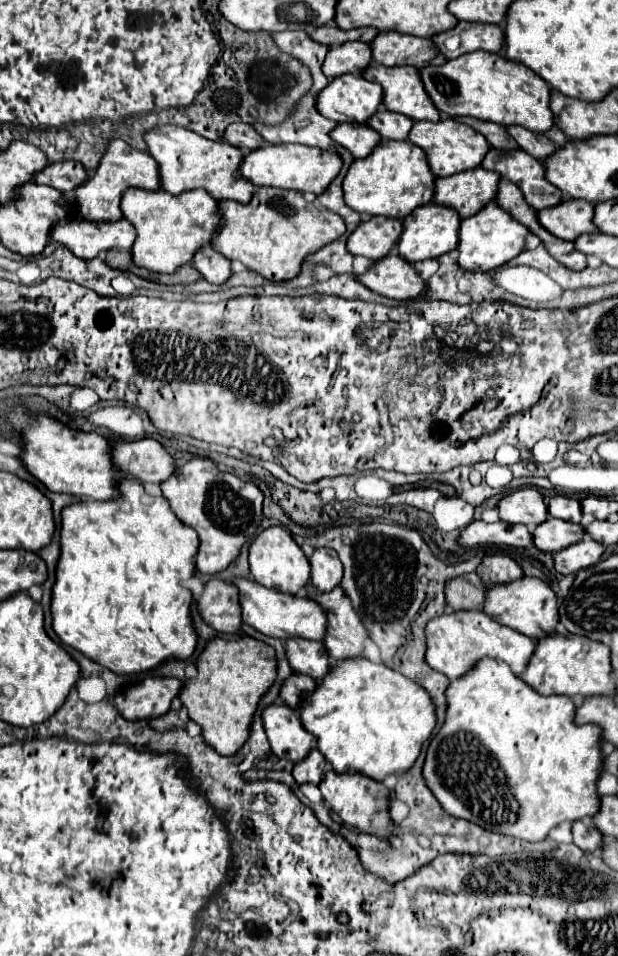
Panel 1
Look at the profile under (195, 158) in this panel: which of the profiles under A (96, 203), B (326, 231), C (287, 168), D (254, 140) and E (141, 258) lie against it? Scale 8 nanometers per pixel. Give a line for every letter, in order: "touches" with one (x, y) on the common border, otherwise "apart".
A: touches (158, 167)
B: touches (240, 201)
C: touches (243, 175)
D: touches (234, 145)
E: touches (189, 190)

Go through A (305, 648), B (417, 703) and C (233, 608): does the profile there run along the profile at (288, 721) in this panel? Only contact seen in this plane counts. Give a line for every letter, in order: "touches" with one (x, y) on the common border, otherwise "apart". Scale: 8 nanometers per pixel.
A: apart
B: touches (305, 729)
C: apart

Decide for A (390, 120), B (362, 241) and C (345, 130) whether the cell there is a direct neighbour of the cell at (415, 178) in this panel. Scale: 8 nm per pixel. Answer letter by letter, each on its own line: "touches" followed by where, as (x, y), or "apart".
A: touches (395, 139)
B: touches (387, 217)
C: touches (371, 152)

